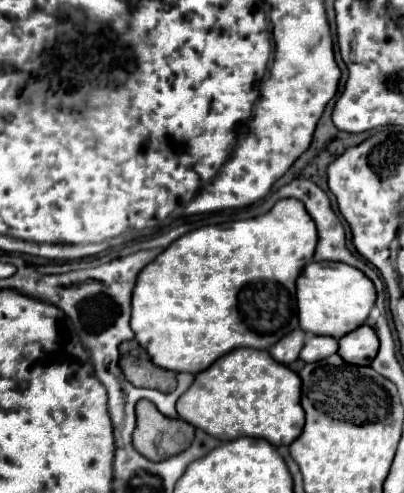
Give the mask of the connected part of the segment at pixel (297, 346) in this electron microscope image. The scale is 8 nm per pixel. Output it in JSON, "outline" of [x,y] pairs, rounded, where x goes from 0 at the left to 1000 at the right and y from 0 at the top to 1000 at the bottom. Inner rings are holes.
{"outline":[[[733,665],[733,673],[718,673],[708,677],[698,690],[688,690],[688,698],[678,698],[663,714],[673,718],[673,726],[693,738],[718,738],[738,726],[743,710],[748,710],[748,698],[757,690],[757,673]]]}

